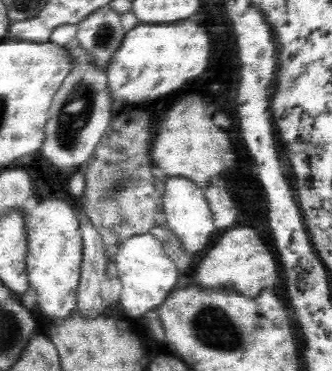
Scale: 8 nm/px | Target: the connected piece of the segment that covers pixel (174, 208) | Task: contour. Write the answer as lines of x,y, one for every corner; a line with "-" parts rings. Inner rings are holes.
181,176
166,178
164,183
164,199
160,210
166,215
165,225
180,239
184,251
197,253
197,257
199,257
211,247
209,246
211,245
211,235
216,230
208,201
204,196
204,190

